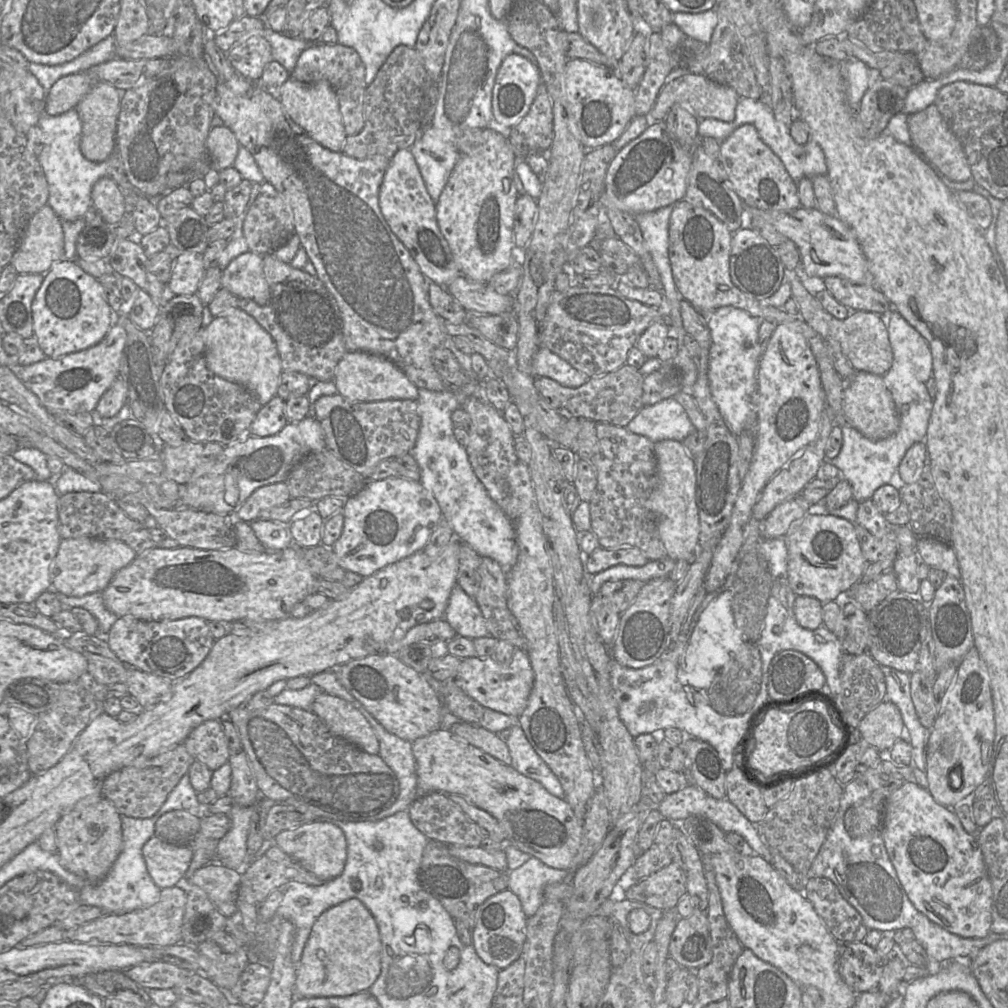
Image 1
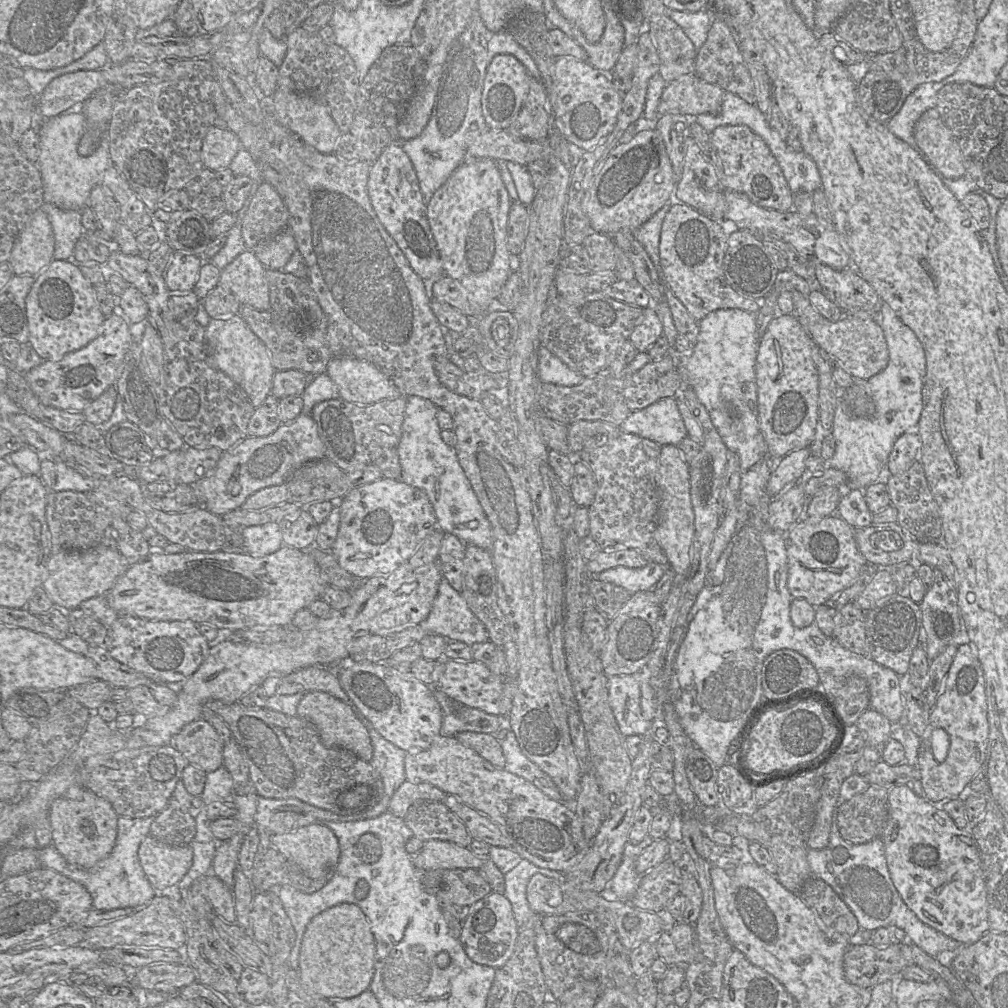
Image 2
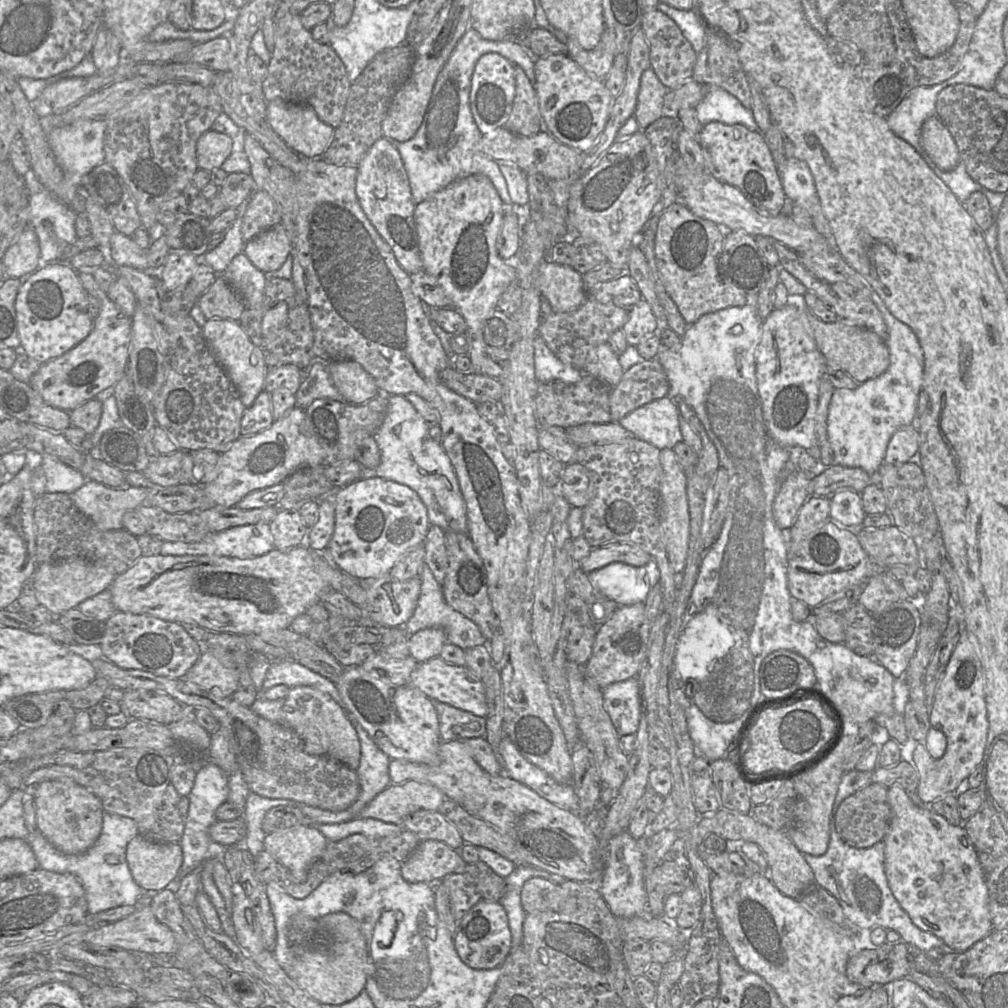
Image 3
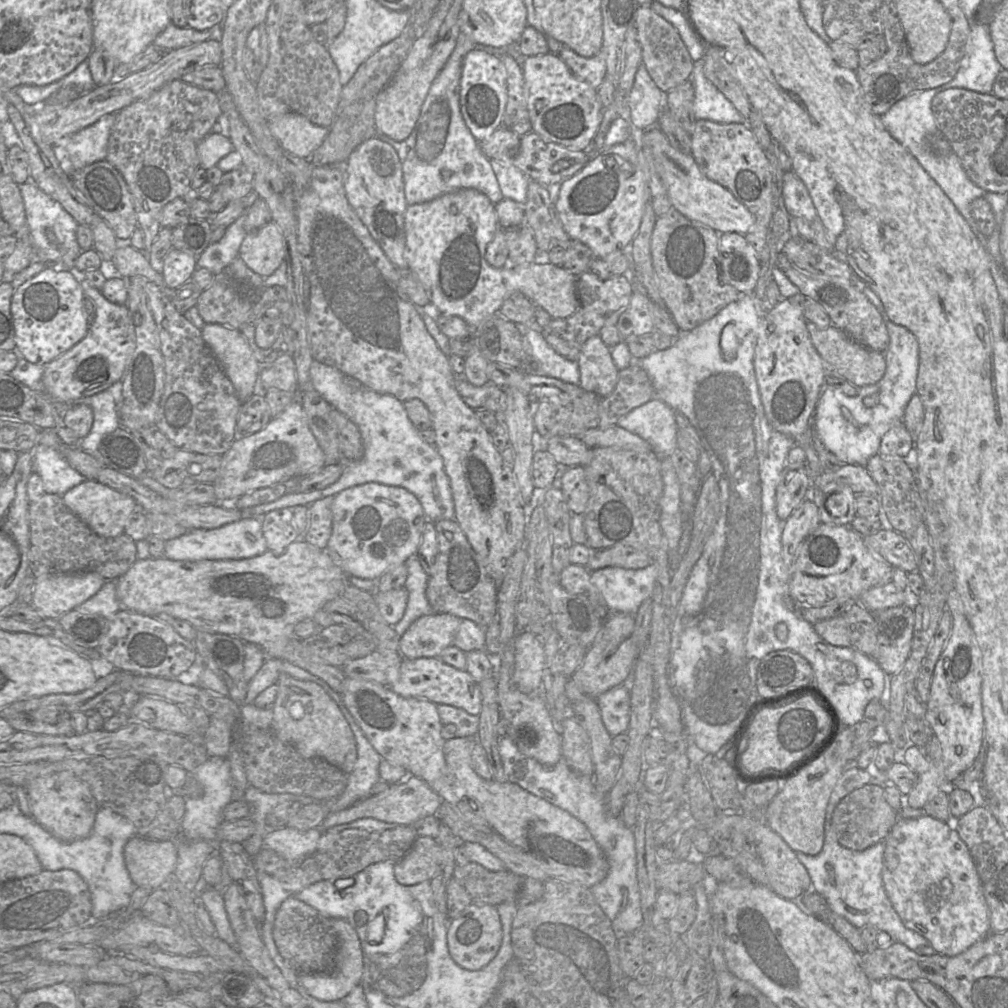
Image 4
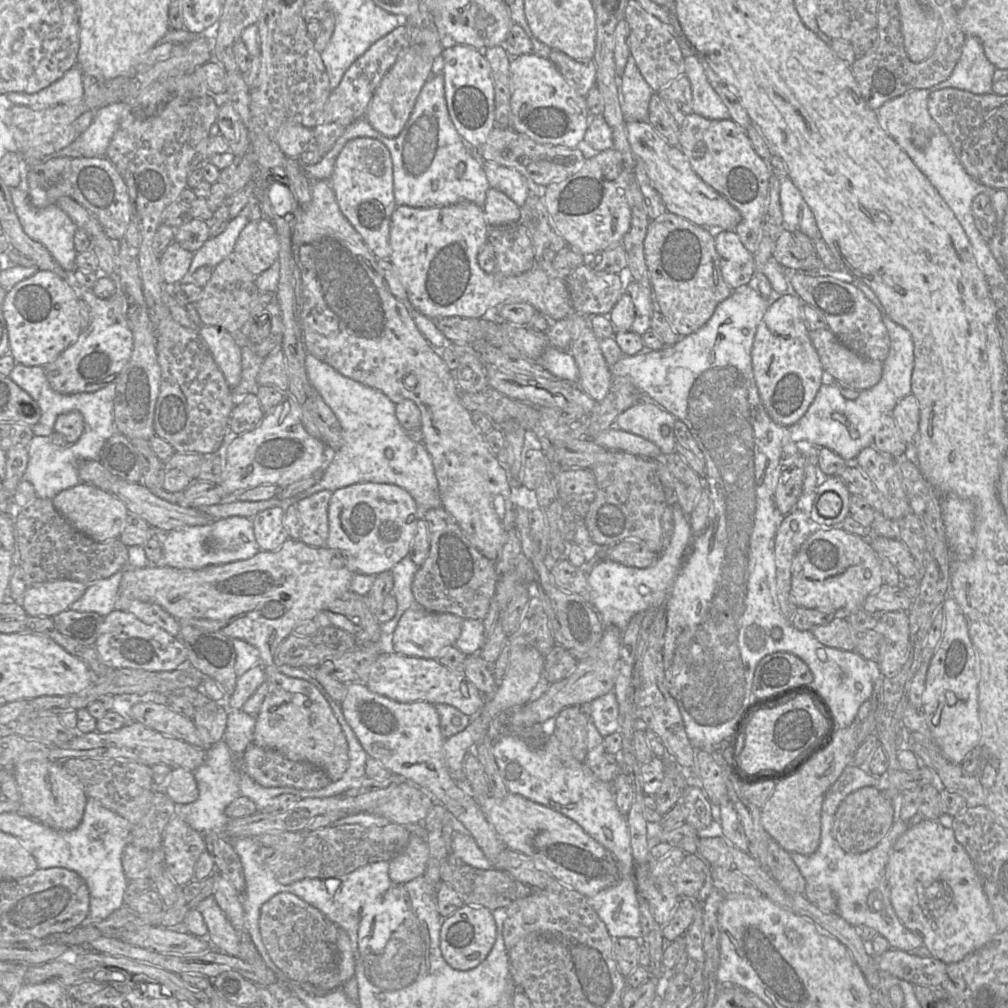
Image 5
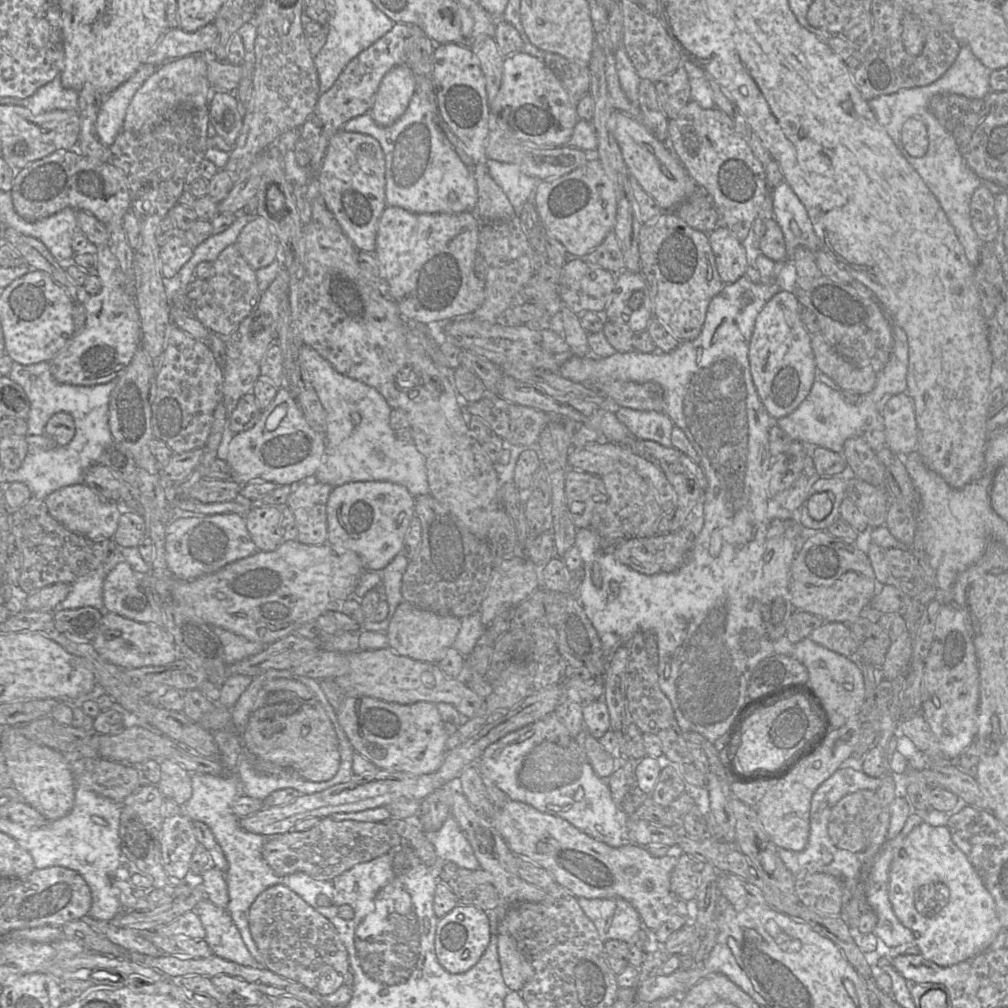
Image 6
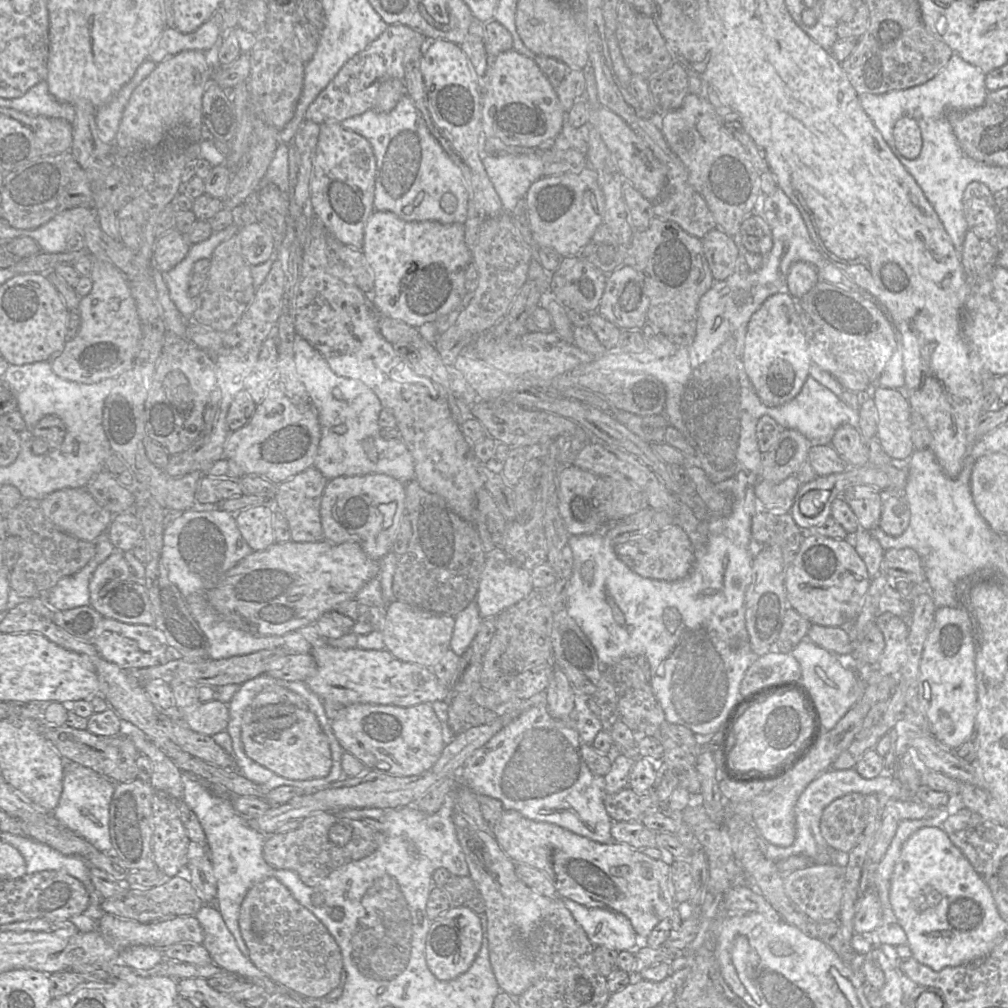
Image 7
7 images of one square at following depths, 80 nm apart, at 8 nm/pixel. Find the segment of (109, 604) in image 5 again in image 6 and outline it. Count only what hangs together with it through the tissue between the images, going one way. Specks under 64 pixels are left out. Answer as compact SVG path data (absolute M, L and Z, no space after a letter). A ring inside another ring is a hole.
M116 548L99 568L71 583L69 594L59 604L58 609L88 606L104 614L106 611L103 610L103 582L107 574L121 561L124 561L124 558L120 554L120 548Z

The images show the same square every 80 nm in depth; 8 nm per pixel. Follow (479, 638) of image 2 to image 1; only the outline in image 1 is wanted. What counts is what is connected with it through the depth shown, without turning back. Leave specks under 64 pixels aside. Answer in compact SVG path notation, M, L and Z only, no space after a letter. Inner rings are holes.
M459 586L451 590L443 615L457 636L476 639L488 636L488 629L482 612L475 599L467 595Z

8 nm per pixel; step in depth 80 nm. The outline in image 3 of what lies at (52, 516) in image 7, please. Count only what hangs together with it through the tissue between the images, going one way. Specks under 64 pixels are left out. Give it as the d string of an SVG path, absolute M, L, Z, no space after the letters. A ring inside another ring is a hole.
M87 480L82 487L71 494L71 499L98 529L108 531L123 528L124 514L137 509L150 494L150 489L144 487L111 488Z

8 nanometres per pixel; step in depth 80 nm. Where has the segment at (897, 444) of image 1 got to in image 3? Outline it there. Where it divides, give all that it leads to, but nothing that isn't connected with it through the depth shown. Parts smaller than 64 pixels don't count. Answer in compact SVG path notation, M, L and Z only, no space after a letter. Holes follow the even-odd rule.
M875 290L870 297L887 326L890 365L880 376L859 383L855 389L834 390L827 417L827 440L834 451L834 465L862 468L875 480L892 435L900 427L915 423L918 396L922 390L924 353L913 330L890 312Z

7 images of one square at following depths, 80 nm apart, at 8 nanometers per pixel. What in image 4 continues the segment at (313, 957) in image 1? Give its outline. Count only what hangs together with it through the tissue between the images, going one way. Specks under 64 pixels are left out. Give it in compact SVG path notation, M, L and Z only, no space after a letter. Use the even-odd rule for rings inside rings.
M331 919L336 930L338 952L333 967L324 973L297 975L298 983L312 997L325 1001L342 1001L356 986L360 985L363 974L363 951L355 929L343 919Z

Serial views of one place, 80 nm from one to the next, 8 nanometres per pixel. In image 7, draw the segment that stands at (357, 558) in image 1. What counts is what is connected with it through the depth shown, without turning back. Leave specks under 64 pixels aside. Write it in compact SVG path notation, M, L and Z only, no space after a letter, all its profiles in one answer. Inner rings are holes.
M389 475L340 476L328 480L320 506L324 540L334 544L357 542L371 559L380 561L392 550L405 507L405 484Z

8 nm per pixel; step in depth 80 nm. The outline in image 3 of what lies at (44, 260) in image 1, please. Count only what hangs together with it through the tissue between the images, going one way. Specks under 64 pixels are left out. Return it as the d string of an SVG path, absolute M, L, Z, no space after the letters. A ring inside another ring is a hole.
M31 227L26 228L11 245L1 263L6 278L26 279L41 267L39 241Z

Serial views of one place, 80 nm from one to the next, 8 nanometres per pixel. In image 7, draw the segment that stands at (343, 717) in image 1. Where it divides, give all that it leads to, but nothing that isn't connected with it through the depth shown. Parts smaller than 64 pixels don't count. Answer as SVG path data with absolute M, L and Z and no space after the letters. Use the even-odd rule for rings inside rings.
M278 685L265 688L245 709L241 742L249 758L290 780L322 778L332 766L329 741L316 716L300 695Z

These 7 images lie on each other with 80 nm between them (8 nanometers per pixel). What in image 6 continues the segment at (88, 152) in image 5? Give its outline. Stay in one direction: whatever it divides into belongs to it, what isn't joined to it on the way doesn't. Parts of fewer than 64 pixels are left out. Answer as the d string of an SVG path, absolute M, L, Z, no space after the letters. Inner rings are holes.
M142 65L127 81L105 97L95 122L96 136L101 144L112 146L123 129L126 111L133 96L155 70L156 66Z

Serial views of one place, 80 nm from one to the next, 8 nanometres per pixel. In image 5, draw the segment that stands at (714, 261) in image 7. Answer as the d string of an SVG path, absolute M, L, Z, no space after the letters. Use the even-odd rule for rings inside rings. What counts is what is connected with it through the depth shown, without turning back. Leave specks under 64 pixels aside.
M734 230L715 234L715 248L719 256L721 275L733 290L748 285L755 272L754 256L742 244Z

